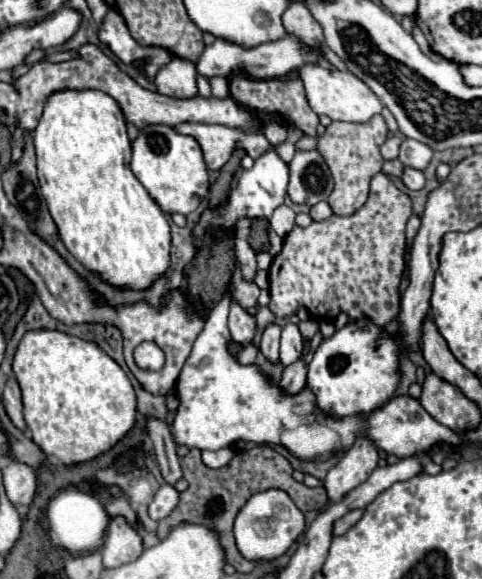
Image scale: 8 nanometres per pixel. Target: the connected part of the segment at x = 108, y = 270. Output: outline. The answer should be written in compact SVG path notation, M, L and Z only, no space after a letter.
M60 89L54 91L48 97L48 103L42 111L42 117L36 125L36 129L32 131L32 141L34 141L34 149L36 149L36 165L38 165L38 181L42 187L42 195L48 201L48 211L54 219L54 223L58 225L58 233L66 245L66 249L86 267L92 269L96 273L102 275L104 281L112 283L112 285L124 285L124 287L134 287L134 289L146 289L158 275L162 275L168 267L170 267L170 225L168 219L164 215L164 211L158 207L158 203L150 197L150 193L144 189L144 185L136 179L136 175L130 171L130 139L126 135L126 119L124 113L120 109L120 105L104 91L96 91L96 89L84 89L84 91L76 91L76 89Z

